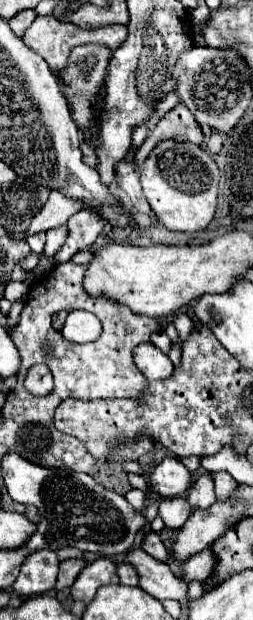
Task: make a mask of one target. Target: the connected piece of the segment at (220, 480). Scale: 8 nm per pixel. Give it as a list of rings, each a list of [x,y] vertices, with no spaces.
[[[223,471],[215,473],[213,481],[215,481],[215,495],[217,495],[217,499],[219,501],[227,501],[233,495],[233,491],[235,491],[237,481],[229,473],[223,473]]]

